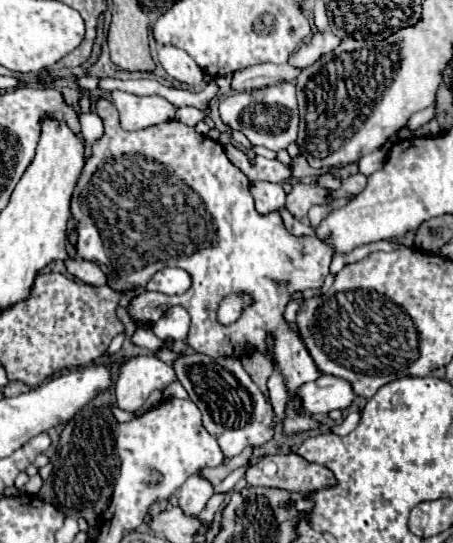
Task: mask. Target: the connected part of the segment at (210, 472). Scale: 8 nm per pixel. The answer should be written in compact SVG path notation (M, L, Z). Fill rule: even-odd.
M249 445L249 447L245 447L239 455L231 457L231 459L225 459L221 465L217 465L217 467L213 467L213 469L203 469L201 475L203 475L205 479L209 479L213 485L219 485L231 471L235 471L235 469L241 467L241 465L245 465L251 455L253 455L253 447Z

